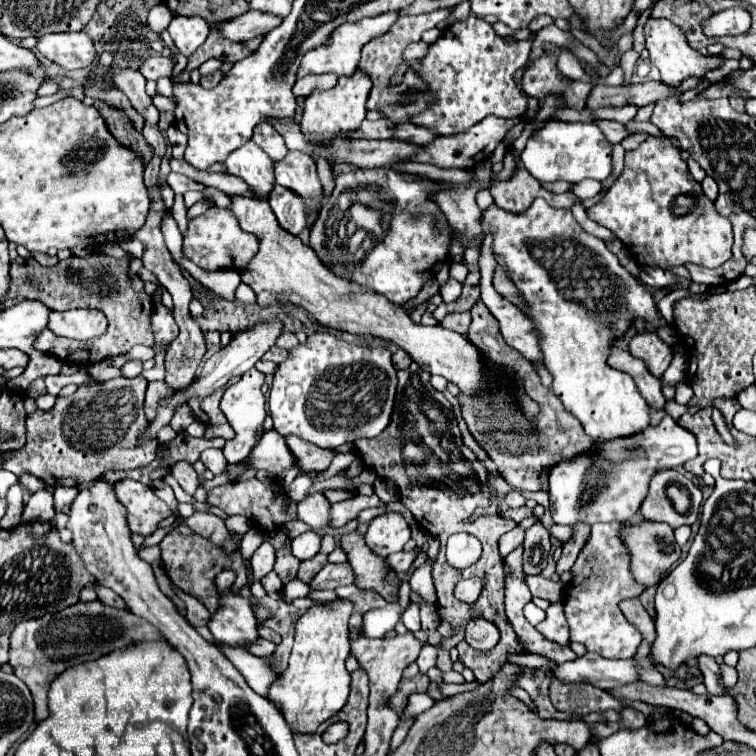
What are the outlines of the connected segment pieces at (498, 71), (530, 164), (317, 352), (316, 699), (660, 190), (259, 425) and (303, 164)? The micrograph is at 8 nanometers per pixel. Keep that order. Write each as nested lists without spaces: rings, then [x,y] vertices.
[[[475,16],[453,24],[429,44],[427,54],[419,60],[419,68],[415,68],[419,76],[425,76],[433,84],[437,96],[431,108],[421,112],[421,116],[413,116],[409,122],[421,128],[425,126],[437,136],[449,136],[471,128],[485,116],[523,116],[527,112],[527,94],[515,84],[513,74],[529,60],[531,44],[533,38],[507,44],[495,34],[489,22]]]
[[[549,120],[541,130],[533,132],[533,136],[527,140],[527,146],[521,154],[521,162],[529,170],[529,174],[539,182],[565,180],[577,184],[585,178],[603,182],[605,178],[611,176],[613,170],[611,152],[613,146],[611,142],[607,142],[597,124]]]
[[[315,332],[305,344],[297,344],[289,350],[289,356],[279,364],[273,376],[273,388],[269,396],[269,412],[273,428],[281,436],[301,436],[307,442],[319,444],[321,448],[337,448],[359,438],[379,436],[391,418],[397,390],[397,376],[391,364],[391,352],[387,348],[361,348],[343,342],[331,334]]]
[[[349,600],[329,602],[327,606],[313,606],[303,614],[297,622],[295,646],[289,656],[289,666],[281,676],[269,686],[269,700],[279,708],[285,716],[287,724],[295,734],[315,734],[319,724],[335,716],[349,698],[349,672],[345,670],[345,660],[349,656],[349,616],[353,612],[353,604]]]
[[[649,136],[637,150],[627,152],[625,168],[609,192],[587,210],[587,216],[609,228],[631,252],[639,266],[669,270],[683,264],[719,268],[731,256],[731,224],[703,194],[687,170],[681,150],[665,136]]]
[[[251,368],[249,372],[245,372],[241,376],[241,380],[237,384],[229,386],[221,398],[221,412],[224,413],[231,428],[235,430],[235,438],[227,440],[225,448],[223,448],[223,454],[229,464],[235,464],[235,462],[241,462],[243,458],[247,458],[257,442],[257,432],[264,431],[263,423],[267,410],[265,410],[265,396],[261,392],[263,382],[265,382],[265,374],[261,374],[257,368]]]
[[[289,152],[285,160],[275,164],[275,178],[277,184],[281,184],[283,188],[291,188],[297,196],[301,196],[307,208],[307,228],[311,228],[323,202],[321,182],[317,178],[311,156],[303,152]]]

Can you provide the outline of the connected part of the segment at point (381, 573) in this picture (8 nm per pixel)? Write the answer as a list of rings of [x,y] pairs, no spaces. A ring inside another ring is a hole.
[[[359,530],[343,534],[339,546],[347,554],[347,562],[353,568],[357,588],[373,590],[387,602],[399,600],[399,586],[387,580],[387,574],[391,572],[387,560],[371,552],[371,548],[365,544],[365,536]]]

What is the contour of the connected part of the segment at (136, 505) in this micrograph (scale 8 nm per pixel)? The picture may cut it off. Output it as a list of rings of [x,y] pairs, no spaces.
[[[119,480],[113,484],[117,500],[127,508],[127,524],[133,532],[149,536],[157,524],[173,514],[173,510],[159,500],[149,486],[133,480]]]

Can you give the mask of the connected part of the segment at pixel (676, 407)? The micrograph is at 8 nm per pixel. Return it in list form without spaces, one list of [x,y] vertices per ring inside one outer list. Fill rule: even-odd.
[[[674,399],[667,400],[664,409],[674,420],[679,419],[684,413],[695,414],[700,410],[698,407],[678,404]]]

